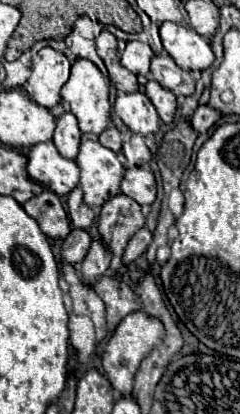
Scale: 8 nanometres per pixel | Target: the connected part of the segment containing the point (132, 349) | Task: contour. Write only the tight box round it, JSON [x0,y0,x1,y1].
[103,311,163,397]

